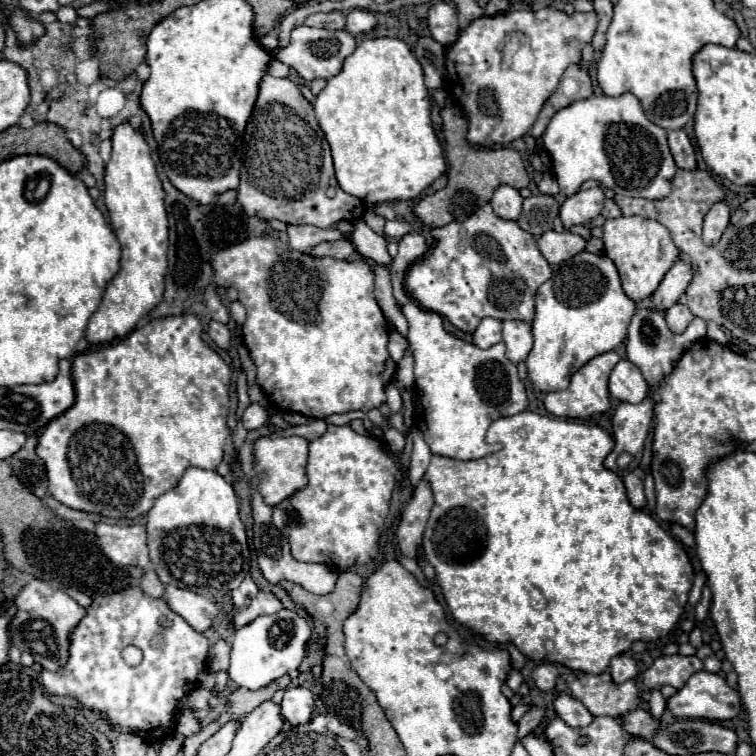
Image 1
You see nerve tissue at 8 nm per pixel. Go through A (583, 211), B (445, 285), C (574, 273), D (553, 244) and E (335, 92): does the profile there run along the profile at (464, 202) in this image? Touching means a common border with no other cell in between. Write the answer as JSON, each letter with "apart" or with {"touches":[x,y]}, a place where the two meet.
{"A":"apart","B":{"touches":[462,220]},"C":"apart","D":"apart","E":{"touches":[444,153]}}

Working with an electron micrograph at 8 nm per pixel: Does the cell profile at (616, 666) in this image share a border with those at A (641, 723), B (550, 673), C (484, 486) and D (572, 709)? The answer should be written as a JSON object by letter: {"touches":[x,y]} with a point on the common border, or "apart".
{"A":"apart","B":"apart","C":{"touches":[615,656]},"D":"apart"}

